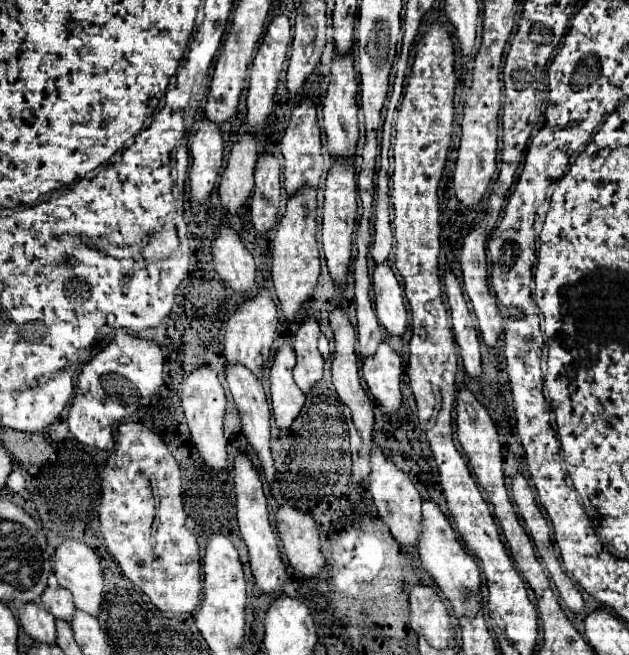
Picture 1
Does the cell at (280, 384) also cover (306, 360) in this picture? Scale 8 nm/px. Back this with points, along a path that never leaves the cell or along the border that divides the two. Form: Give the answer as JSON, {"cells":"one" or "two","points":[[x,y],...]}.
{"cells":"two","points":[[291,342],[291,345],[294,348],[296,354],[296,366],[293,370],[293,376],[296,385],[299,386],[303,394],[306,394],[306,397]]}

